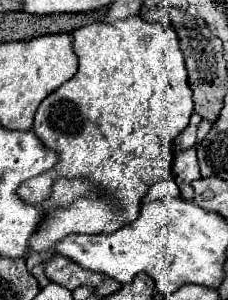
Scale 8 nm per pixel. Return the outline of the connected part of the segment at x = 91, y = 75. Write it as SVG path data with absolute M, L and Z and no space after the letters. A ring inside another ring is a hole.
M128 17L116 23L96 21L74 29L70 35L74 53L80 61L78 73L40 103L32 125L32 131L42 145L58 155L58 163L52 171L20 183L18 197L28 205L42 205L50 199L56 179L86 179L90 181L92 191L88 197L76 199L66 207L54 207L44 215L40 227L28 241L30 253L38 253L42 261L50 261L56 255L54 247L66 235L110 233L124 223L134 221L140 211L140 201L150 185L172 177L174 139L190 123L194 111L184 57L178 45L178 35L172 29L160 23L148 23L142 17Z

